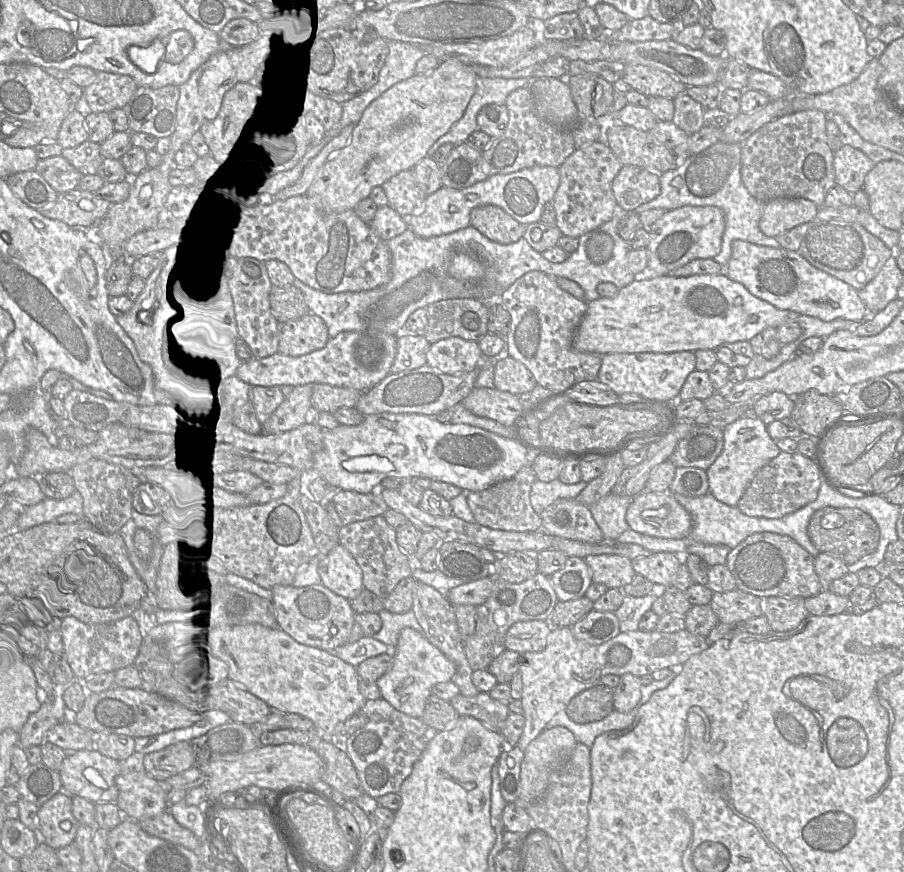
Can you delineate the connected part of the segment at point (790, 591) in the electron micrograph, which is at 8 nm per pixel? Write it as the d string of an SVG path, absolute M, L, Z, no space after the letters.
M758 532L731 549L726 566L738 589L759 597L809 598L825 589L814 568L814 557L787 535Z

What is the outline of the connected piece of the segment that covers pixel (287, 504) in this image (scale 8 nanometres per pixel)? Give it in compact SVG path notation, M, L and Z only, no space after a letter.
M301 471L287 485L286 494L276 500L245 507L204 508L204 527L206 530L205 545L211 556L224 568L226 573L245 578L262 588L272 589L275 585L292 585L296 572L312 558L319 556L311 529L306 521L300 504Z

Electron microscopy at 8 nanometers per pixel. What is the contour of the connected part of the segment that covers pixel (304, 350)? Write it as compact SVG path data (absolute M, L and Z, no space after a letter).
M308 312L301 318L280 325L278 353L302 356L324 348L329 338L322 318Z

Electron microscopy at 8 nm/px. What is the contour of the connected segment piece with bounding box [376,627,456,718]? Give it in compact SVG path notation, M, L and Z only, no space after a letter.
M410 627L401 631L392 653L392 668L376 681L382 698L404 714L421 718L433 686L451 681L456 672L455 664L429 642L423 633Z

